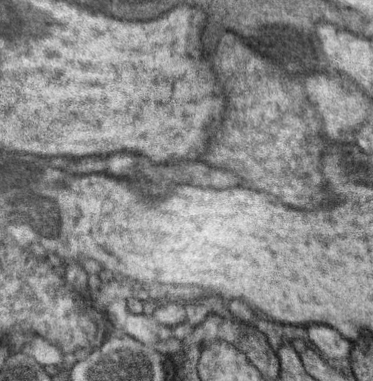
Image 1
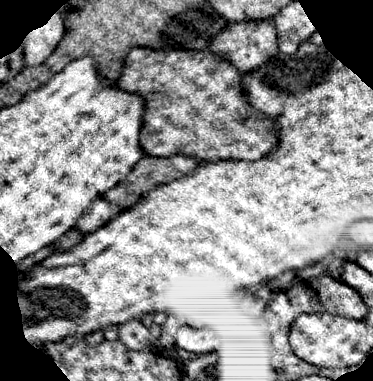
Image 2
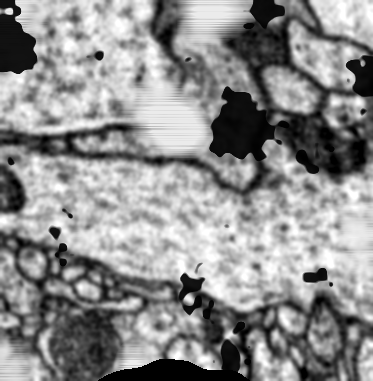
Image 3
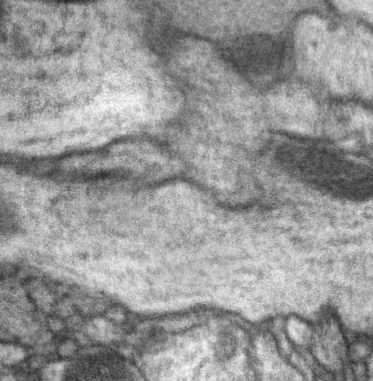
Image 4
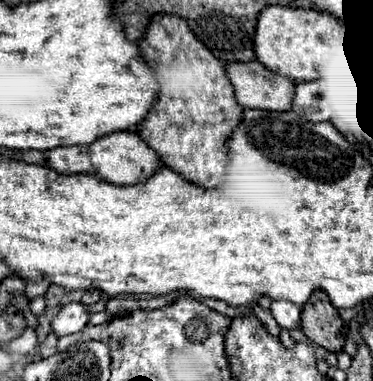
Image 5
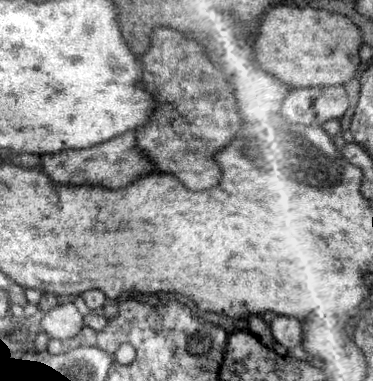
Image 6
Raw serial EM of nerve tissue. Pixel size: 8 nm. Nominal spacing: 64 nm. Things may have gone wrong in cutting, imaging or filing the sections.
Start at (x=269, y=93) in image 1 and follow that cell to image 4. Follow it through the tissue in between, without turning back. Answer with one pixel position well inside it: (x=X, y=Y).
(x=224, y=127)

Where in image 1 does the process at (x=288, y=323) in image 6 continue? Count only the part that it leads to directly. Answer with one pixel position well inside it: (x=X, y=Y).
(x=328, y=341)

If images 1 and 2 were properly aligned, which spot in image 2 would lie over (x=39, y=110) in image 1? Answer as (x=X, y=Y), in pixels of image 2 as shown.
(x=3, y=222)

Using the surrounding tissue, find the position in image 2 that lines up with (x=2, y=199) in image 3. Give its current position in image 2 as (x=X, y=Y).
(x=62, y=310)

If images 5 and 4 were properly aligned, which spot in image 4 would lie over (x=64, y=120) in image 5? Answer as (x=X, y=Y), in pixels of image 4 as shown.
(x=77, y=126)

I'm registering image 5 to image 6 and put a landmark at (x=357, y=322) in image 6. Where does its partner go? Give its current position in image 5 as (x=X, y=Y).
(x=358, y=314)

